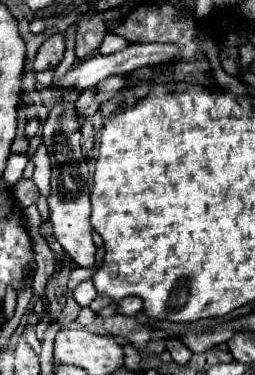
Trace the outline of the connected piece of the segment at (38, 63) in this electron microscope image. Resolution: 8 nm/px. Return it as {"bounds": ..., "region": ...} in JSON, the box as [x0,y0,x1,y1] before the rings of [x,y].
{"bounds":[34,34,64,72],"region":[[[54,34],[40,46],[40,50],[34,58],[34,70],[42,72],[48,68],[56,68],[60,64],[62,56],[64,56],[64,36]]]}

